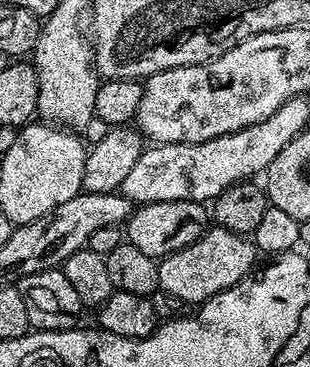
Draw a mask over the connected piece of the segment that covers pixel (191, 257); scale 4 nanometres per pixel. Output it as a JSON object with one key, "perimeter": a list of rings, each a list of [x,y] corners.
{"perimeter":[[[211,227],[201,235],[201,239],[189,243],[189,247],[171,253],[159,261],[159,289],[181,299],[184,306],[198,307],[213,295],[217,295],[221,291],[239,284],[240,281],[244,281],[246,277],[250,277],[257,265],[255,257],[257,258],[257,250],[254,240],[250,236],[234,233],[228,229]]]}

